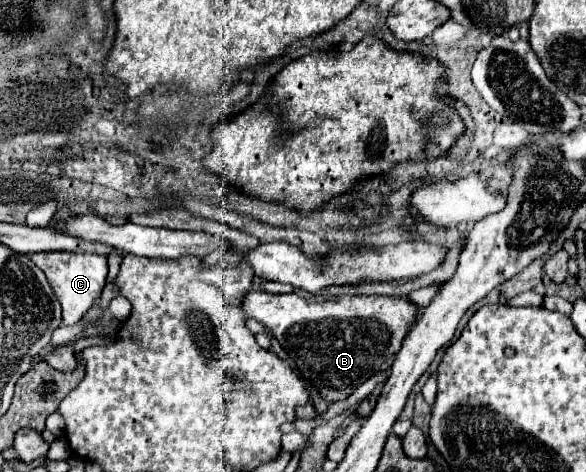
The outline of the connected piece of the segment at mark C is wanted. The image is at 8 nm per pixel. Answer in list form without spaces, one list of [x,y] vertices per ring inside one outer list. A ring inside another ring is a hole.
[[[39,252],[31,260],[45,272],[55,296],[63,306],[63,324],[79,322],[85,312],[101,296],[107,282],[107,258],[95,254],[71,254],[71,252]]]

